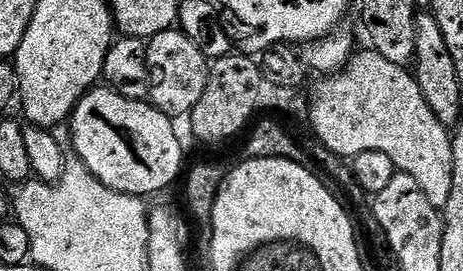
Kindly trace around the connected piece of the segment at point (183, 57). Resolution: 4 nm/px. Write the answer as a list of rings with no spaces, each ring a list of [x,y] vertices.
[[[179,28],[164,30],[148,39],[145,51],[149,57],[149,92],[148,101],[159,112],[177,120],[179,116],[188,116],[199,104],[199,96],[203,96],[203,88],[207,88],[210,59],[195,48],[195,44]]]

